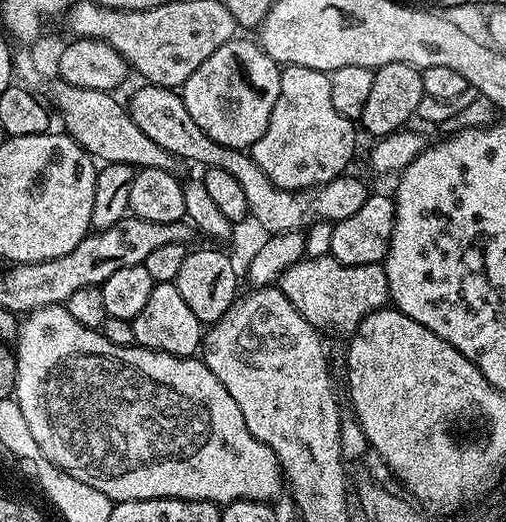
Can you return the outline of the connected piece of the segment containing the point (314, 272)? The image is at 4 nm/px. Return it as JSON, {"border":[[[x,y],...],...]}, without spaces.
{"border":[[[313,256],[301,260],[298,264],[292,264],[279,281],[281,293],[307,318],[307,322],[312,328],[326,330],[334,328],[337,332],[349,334],[356,329],[357,325],[363,322],[372,312],[378,312],[380,308],[386,307],[390,303],[389,286],[387,284],[387,274],[381,264],[364,264],[363,266],[347,266],[339,262],[334,256]]]}

